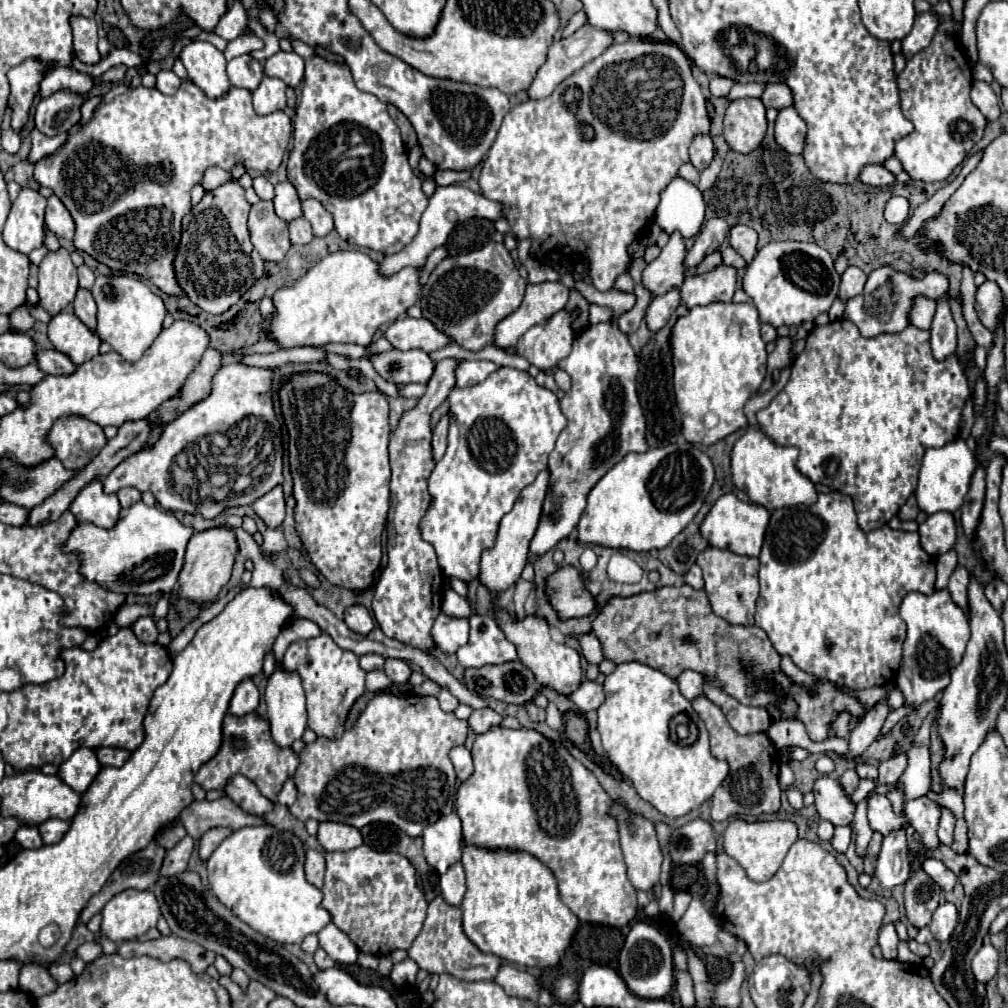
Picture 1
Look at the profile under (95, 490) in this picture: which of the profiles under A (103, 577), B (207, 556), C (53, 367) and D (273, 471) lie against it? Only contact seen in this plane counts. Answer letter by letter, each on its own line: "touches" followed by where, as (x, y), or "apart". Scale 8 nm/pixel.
A: touches (98, 525)
B: apart
C: apart
D: touches (106, 492)

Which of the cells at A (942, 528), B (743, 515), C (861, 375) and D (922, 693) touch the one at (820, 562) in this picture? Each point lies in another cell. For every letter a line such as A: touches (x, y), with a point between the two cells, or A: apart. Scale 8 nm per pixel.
A: touches (921, 546)
B: touches (765, 529)
C: touches (856, 513)
D: touches (906, 625)

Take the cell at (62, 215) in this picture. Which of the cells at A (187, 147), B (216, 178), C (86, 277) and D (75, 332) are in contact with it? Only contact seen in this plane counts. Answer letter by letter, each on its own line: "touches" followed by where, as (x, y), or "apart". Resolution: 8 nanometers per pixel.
A: touches (69, 213)
B: apart
C: apart
D: apart

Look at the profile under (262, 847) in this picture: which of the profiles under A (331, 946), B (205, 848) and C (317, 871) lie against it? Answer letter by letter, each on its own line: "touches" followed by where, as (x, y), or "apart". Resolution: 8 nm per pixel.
A: touches (323, 926)
B: touches (217, 846)
C: touches (304, 873)

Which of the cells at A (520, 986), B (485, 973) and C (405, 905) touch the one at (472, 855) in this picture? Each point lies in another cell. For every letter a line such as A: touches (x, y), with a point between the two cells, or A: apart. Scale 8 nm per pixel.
A: touches (513, 964)
B: touches (472, 941)
C: apart

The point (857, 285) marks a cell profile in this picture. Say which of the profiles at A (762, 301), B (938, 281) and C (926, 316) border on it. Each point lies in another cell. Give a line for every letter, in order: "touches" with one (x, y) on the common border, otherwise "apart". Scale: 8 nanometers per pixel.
A: touches (839, 286)
B: touches (861, 290)
C: apart

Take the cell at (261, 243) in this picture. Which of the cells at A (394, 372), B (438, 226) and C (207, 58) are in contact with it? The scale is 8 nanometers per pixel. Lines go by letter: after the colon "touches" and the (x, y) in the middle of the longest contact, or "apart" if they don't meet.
A: apart
B: apart
C: apart

